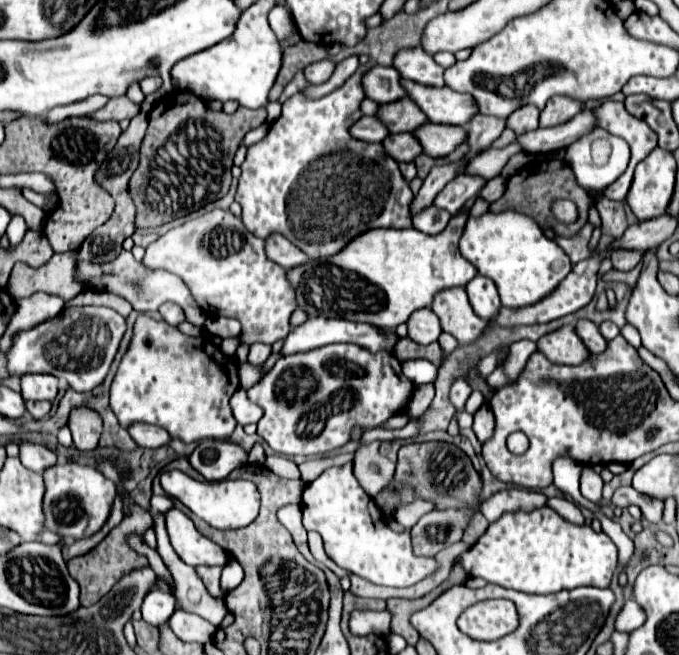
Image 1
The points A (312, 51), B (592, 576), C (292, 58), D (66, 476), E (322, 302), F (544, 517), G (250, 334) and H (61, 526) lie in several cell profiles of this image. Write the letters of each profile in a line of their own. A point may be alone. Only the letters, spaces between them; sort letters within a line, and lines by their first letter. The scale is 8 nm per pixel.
A C
B F
D H
E
G

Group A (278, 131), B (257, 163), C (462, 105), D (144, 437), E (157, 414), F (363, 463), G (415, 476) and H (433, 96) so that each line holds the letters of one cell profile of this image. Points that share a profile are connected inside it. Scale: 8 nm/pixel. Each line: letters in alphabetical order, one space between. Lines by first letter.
A B
C H
D
E
F
G

